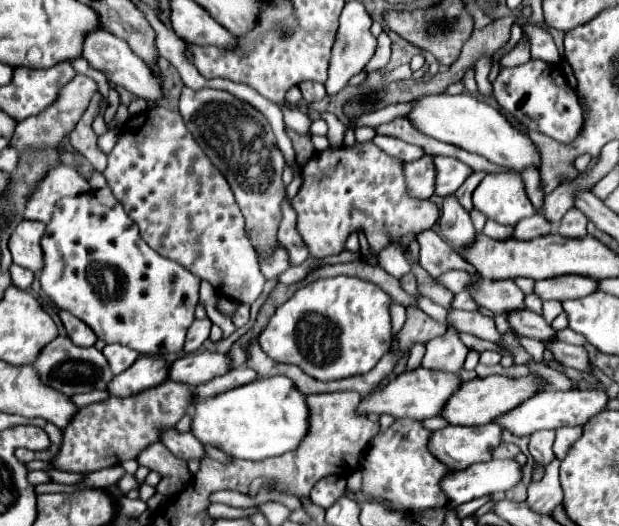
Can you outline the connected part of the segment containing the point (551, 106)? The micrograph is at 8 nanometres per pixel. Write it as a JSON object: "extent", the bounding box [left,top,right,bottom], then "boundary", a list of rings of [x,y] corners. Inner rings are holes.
{"extent":[493,59,583,145],"boundary":[[[531,59],[519,67],[501,67],[493,83],[493,91],[499,107],[513,113],[519,123],[555,141],[567,145],[575,141],[575,137],[579,137],[579,129],[583,129],[583,111],[579,107],[575,89],[571,89],[565,79],[561,63],[549,65],[545,61]]]}

